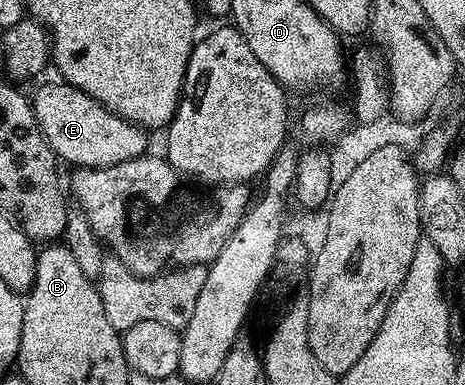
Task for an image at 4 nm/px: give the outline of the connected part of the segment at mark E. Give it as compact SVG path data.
M56 81L45 83L37 92L32 92L31 102L33 112L45 139L51 145L58 160L74 163L74 168L83 167L110 167L119 165L119 161L131 161L135 157L146 154L149 143L146 128L140 127L131 120L115 114L112 109L105 106L96 94L90 93L82 87L74 87L72 83Z

